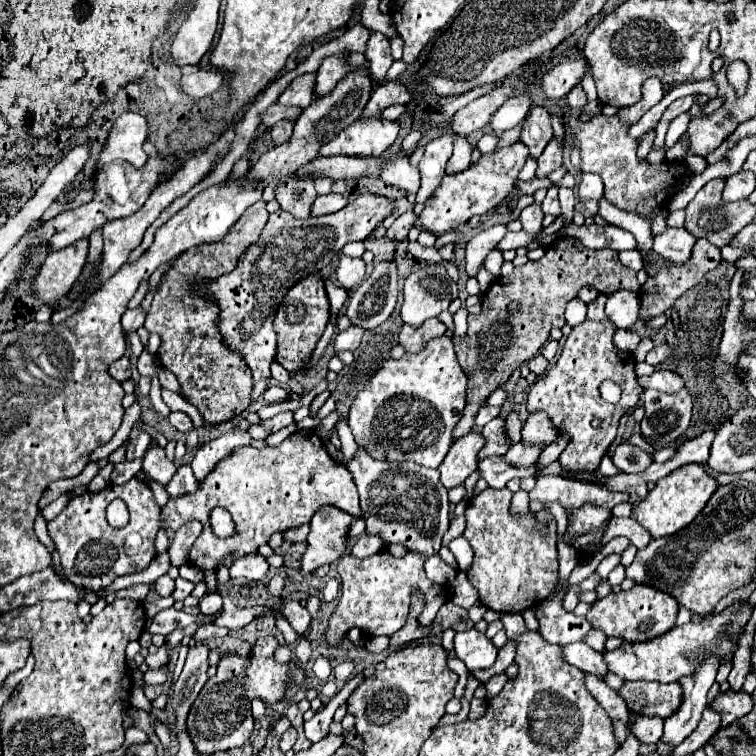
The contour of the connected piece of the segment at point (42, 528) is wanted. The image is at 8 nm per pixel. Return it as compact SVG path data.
M38 512L38 516L36 516L36 522L34 522L34 532L36 532L36 536L38 536L38 540L50 550L50 554L54 554L56 552L56 544L50 540L50 534L48 534L48 528L46 528L46 520L44 520L44 516L42 516L42 512Z

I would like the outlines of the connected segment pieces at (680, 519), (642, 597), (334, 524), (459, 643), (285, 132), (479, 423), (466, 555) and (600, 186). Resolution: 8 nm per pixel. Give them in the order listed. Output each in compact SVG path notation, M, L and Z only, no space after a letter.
M684 464L670 472L668 476L660 478L656 486L648 492L648 496L632 508L634 520L638 520L654 538L660 536L672 536L678 530L686 528L706 506L714 490L718 488L718 482L706 472L700 464Z
M634 584L626 592L624 590L618 594L612 592L606 598L596 600L586 614L586 620L596 630L602 630L606 636L622 636L628 642L644 642L672 630L676 624L676 614L678 614L678 602L674 596L646 584Z
M322 506L310 526L310 534L308 534L308 550L306 554L302 556L302 570L304 572L314 572L316 568L320 568L322 564L330 564L334 560L338 560L342 554L344 554L344 548L346 548L346 534L348 534L348 526L352 522L352 516L348 516L348 512L336 508L336 506Z
M474 628L456 634L454 650L456 658L460 658L468 670L490 668L498 656L498 648L492 644L492 640Z
M280 120L278 124L274 124L274 126L270 128L272 142L274 142L276 146L280 146L280 144L288 142L288 140L292 138L292 128L294 128L294 124L292 124L292 122L288 122L288 120Z
M482 406L478 416L476 416L476 428L482 428L486 422L490 422L492 418L496 418L500 414L500 408L494 406Z
M460 536L460 538L452 540L452 542L448 544L448 548L450 548L450 552L456 556L460 570L462 570L462 572L468 572L468 568L472 566L472 558L474 558L474 552L472 552L470 544Z
M582 174L580 178L580 186L578 186L578 194L580 194L580 200L586 202L586 200L602 200L604 198L604 182L598 174Z

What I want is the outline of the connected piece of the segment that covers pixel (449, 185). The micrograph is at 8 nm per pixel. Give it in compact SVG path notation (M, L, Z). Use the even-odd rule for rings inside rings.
M516 142L490 154L482 154L476 164L472 164L468 170L460 174L444 176L442 184L432 194L430 204L426 204L426 208L420 214L422 228L430 230L432 234L444 234L448 230L454 230L458 224L468 222L472 216L482 216L500 206L508 198L508 194L516 188L518 174L528 156L530 156L528 146Z

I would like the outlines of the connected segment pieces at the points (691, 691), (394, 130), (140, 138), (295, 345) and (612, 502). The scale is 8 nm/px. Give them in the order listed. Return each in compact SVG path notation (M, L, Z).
M710 652L704 660L700 660L700 664L690 676L678 680L682 686L682 704L664 722L664 734L660 738L664 744L678 746L680 742L684 742L684 738L688 738L696 730L702 712L708 708L706 694L714 684L718 668L720 658L716 652Z
M372 118L368 122L356 120L334 140L320 148L320 156L382 156L398 136L398 122L380 122Z
M132 112L120 114L104 144L98 166L114 160L128 160L136 168L144 166L148 160L146 152L142 150L146 138L148 138L148 122L144 116Z
M310 276L308 280L300 280L300 284L294 284L290 292L284 296L274 320L274 332L278 336L276 362L280 362L288 372L300 370L308 362L310 354L316 348L316 342L324 334L328 318L330 318L330 304L320 276Z
M540 476L534 490L530 492L530 500L538 500L542 504L558 502L566 512L578 510L584 504L612 510L616 504L628 502L630 494L610 490L600 482L586 482L564 476Z

